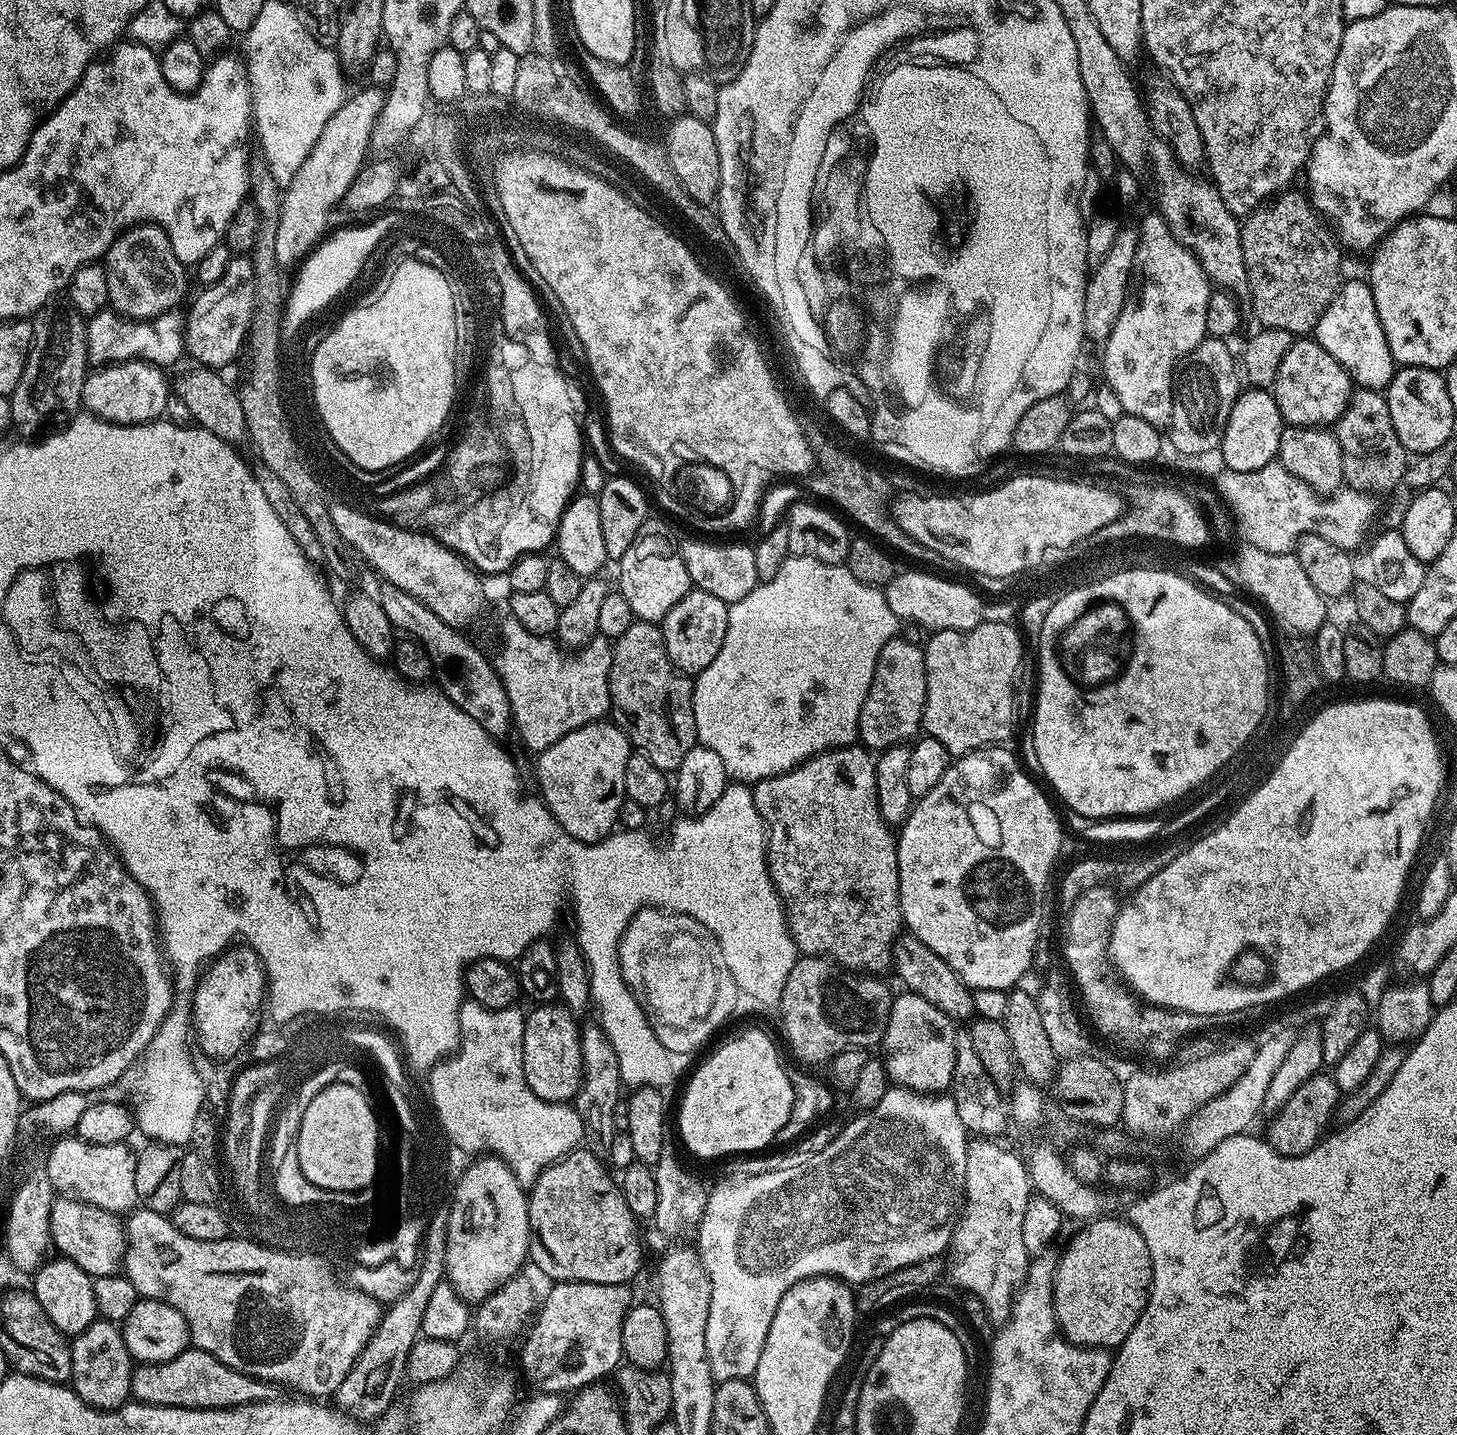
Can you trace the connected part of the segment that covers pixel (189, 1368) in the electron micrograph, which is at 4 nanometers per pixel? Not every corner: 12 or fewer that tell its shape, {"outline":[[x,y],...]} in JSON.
{"outline":[[190,1346],[132,1369],[132,1396],[159,1408],[237,1408],[273,1385]]}

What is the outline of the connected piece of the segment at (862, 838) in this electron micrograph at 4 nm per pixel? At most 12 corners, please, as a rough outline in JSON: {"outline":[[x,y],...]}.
{"outline":[[863,746],[751,785],[805,956],[883,973],[897,837]]}

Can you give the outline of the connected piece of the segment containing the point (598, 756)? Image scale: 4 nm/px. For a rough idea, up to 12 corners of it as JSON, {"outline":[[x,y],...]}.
{"outline":[[597,722],[535,757],[539,799],[584,844],[612,835],[628,733]]}

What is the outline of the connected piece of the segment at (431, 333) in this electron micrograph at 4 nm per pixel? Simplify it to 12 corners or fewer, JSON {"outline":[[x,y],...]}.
{"outline":[[401,259],[335,324],[314,384],[368,472],[437,431],[454,298]]}

